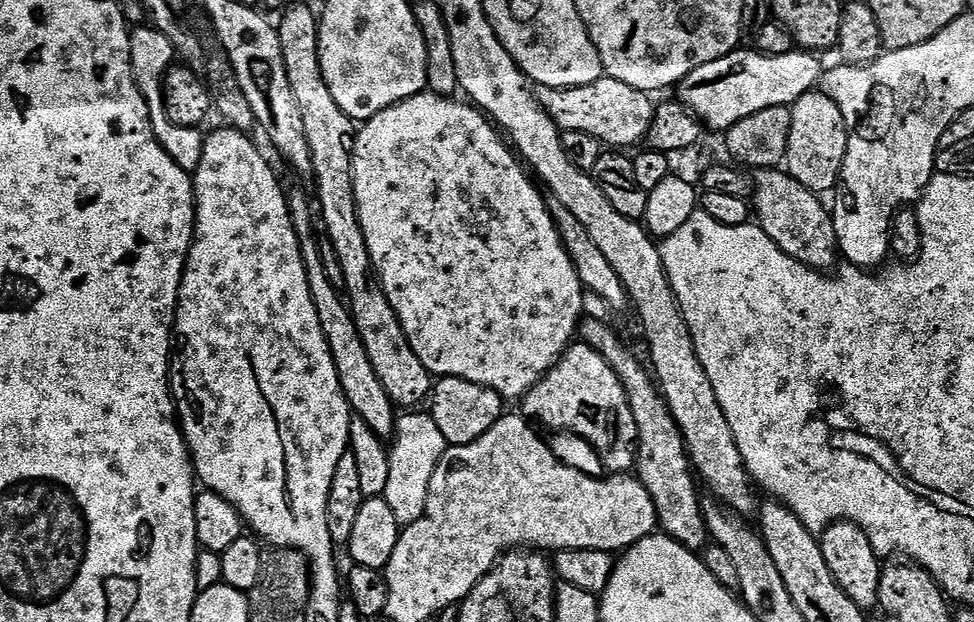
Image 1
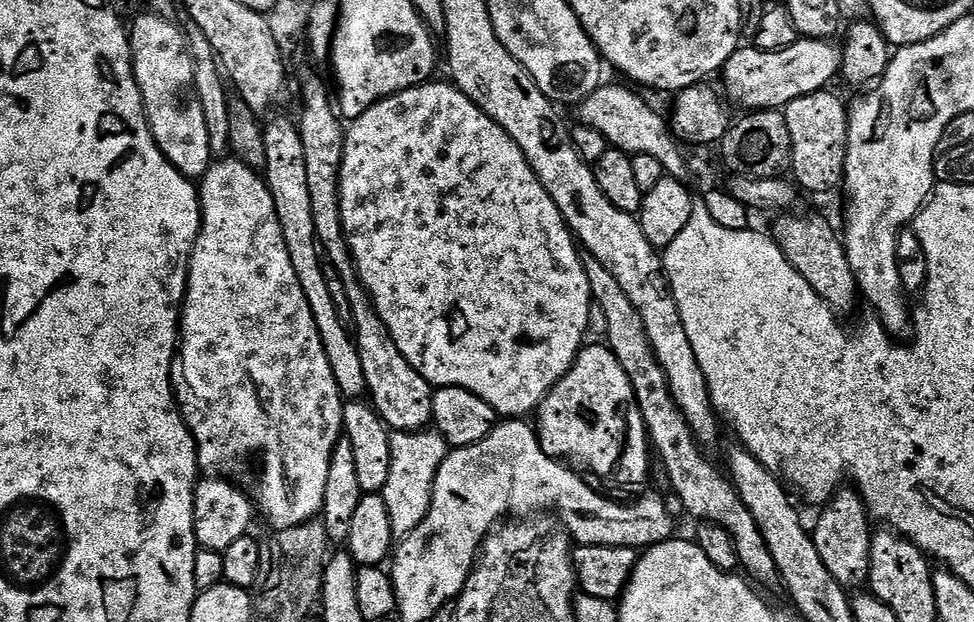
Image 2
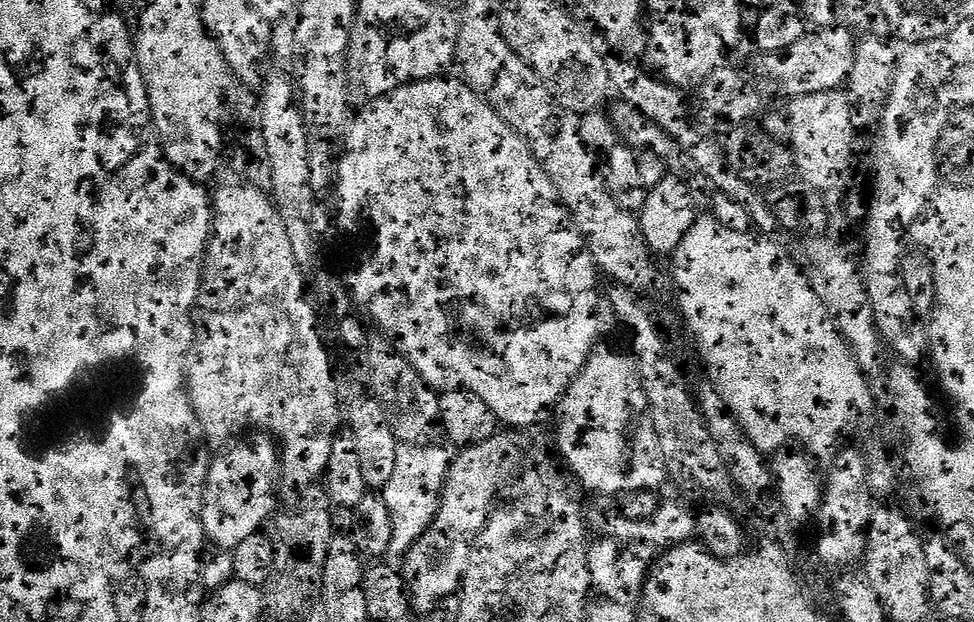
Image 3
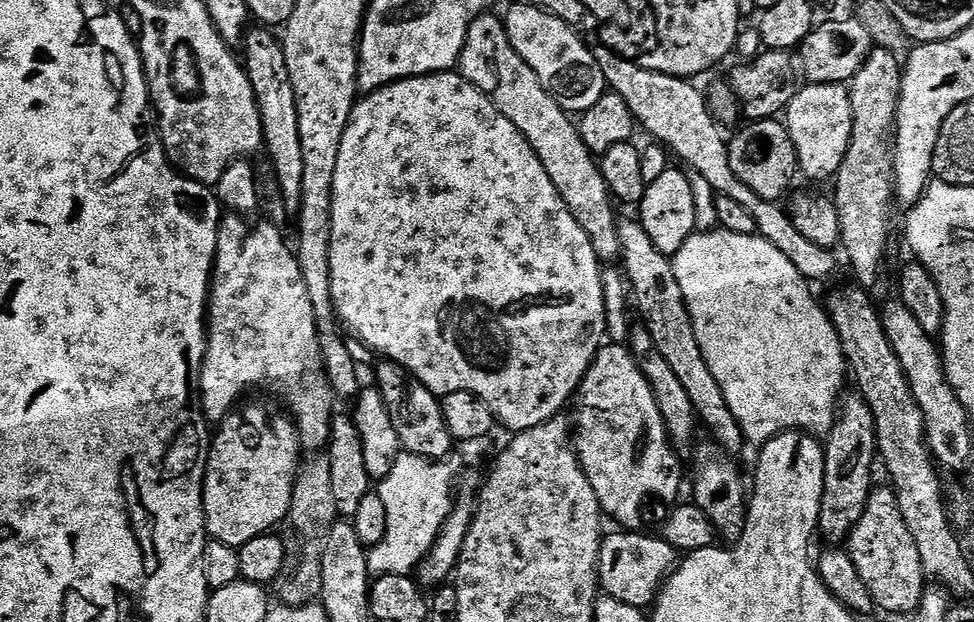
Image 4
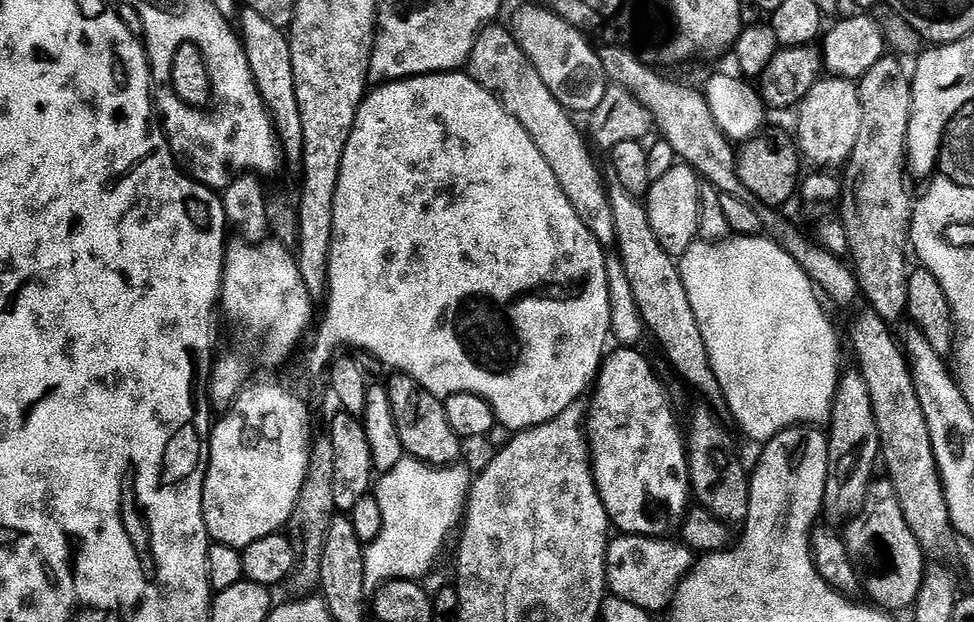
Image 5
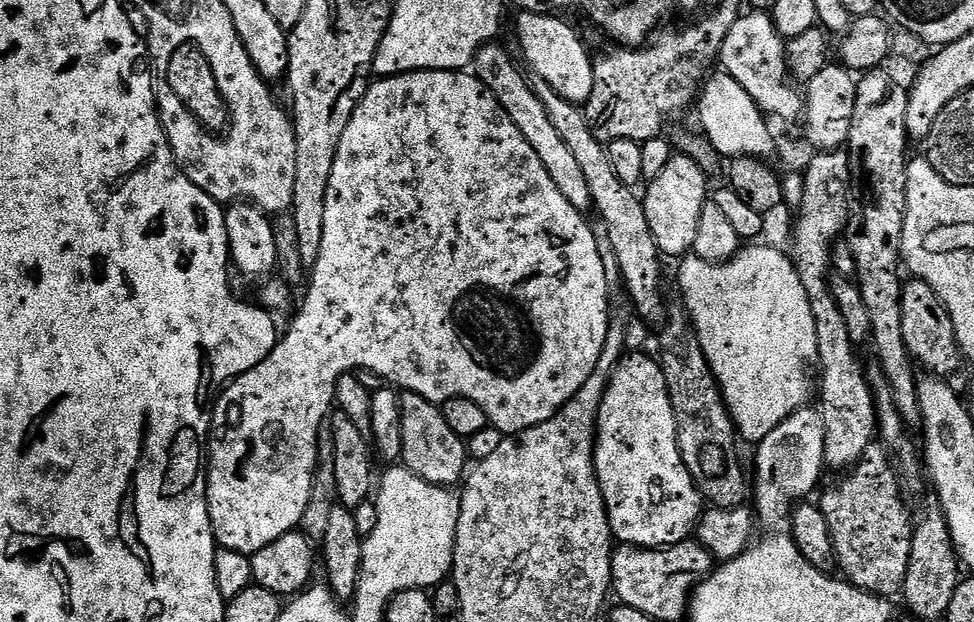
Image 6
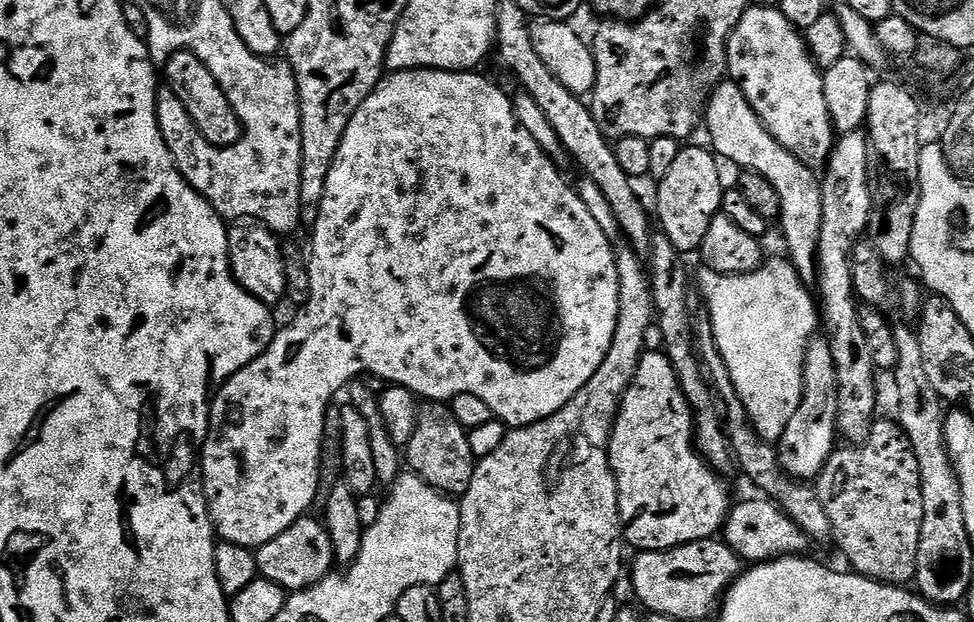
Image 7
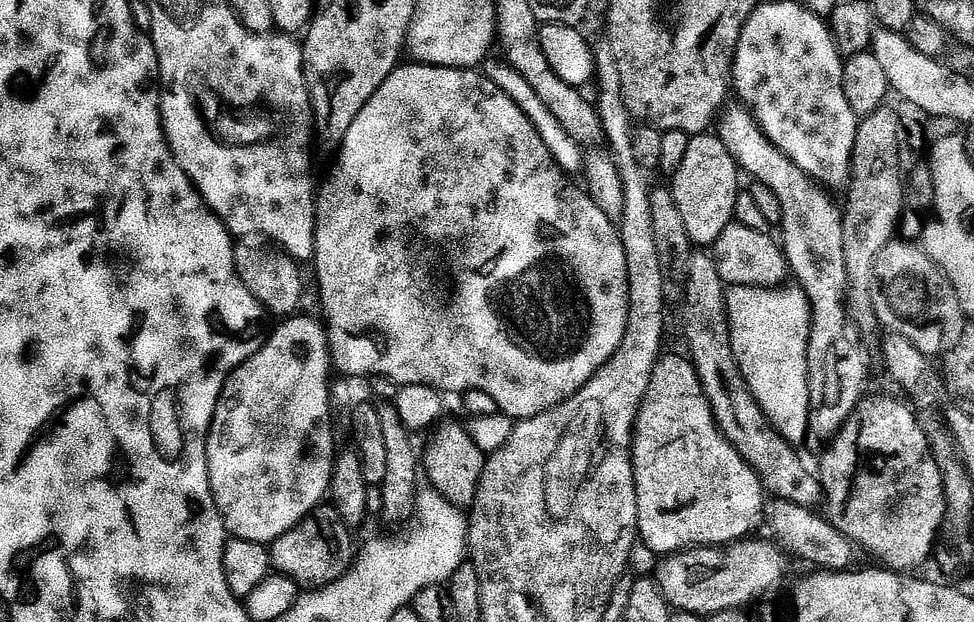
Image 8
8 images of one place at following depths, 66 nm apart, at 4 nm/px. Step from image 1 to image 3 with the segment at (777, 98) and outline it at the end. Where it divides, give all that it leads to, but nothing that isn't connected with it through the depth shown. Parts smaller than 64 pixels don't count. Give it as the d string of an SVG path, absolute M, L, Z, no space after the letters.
M833 26L809 30L783 54L761 55L756 68L766 79L773 80L788 98L819 92L835 92L843 89L848 83L848 75L854 68L857 43L857 33L849 28Z

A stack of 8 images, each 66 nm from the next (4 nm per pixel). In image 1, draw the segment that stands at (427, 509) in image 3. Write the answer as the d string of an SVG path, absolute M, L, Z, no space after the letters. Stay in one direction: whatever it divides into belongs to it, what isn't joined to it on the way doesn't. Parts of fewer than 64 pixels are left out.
M408 410L397 415L396 431L391 441L388 457L390 458L390 479L386 482L386 490L382 499L394 510L394 518L402 526L418 522L426 510L426 498L430 490L430 478L434 478L434 470L442 458L442 454L450 445L434 418L424 410Z

